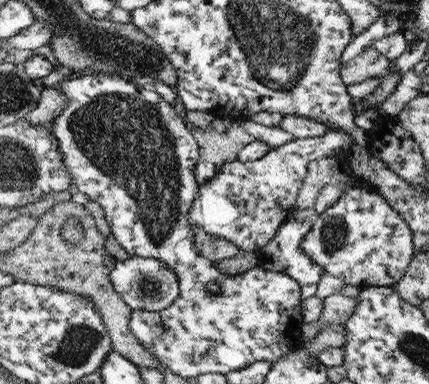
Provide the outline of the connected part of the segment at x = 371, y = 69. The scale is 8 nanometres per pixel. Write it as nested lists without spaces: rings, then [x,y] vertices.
[[[374,47],[365,48],[356,58],[342,66],[343,82],[347,85],[361,84],[375,76],[383,76],[390,63],[391,59]]]

